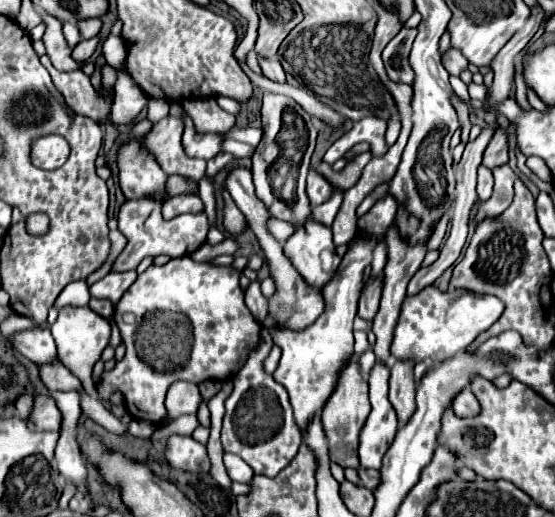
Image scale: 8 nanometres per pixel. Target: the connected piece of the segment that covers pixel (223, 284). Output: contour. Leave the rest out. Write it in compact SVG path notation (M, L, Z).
M189 256L171 260L171 262L163 264L163 266L149 266L143 274L139 274L137 280L133 282L133 286L131 286L131 288L123 294L123 298L119 300L119 306L117 306L117 312L115 312L115 318L117 318L117 322L119 322L121 336L123 336L123 340L127 340L127 352L125 352L123 360L121 360L119 364L115 364L113 370L101 374L101 382L97 382L97 386L95 386L99 398L101 398L101 400L109 400L115 392L119 392L119 394L123 394L125 404L127 404L127 410L129 410L129 414L131 414L133 418L151 420L153 424L160 424L161 420L165 418L165 414L167 414L165 404L163 404L165 394L167 394L167 388L169 388L175 380L189 380L189 382L199 384L201 380L207 380L207 378L209 378L209 380L225 380L225 378L235 376L235 374L241 370L241 366L245 364L249 352L257 346L257 342L259 342L259 330L261 330L259 322L251 316L251 312L247 310L247 306L245 306L245 302L243 302L243 290L239 288L239 276L241 276L241 274L239 274L239 270L235 270L235 268L201 264L201 262L191 260Z

